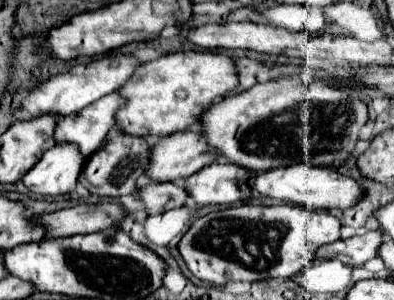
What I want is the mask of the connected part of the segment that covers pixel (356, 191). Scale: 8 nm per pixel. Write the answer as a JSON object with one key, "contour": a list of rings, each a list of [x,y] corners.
{"contour":[[[293,164],[285,168],[275,168],[257,174],[251,180],[251,188],[265,198],[275,198],[283,202],[303,204],[311,210],[331,210],[331,208],[351,208],[363,198],[363,186],[351,176],[341,174],[335,166],[311,166],[311,164]]]}

